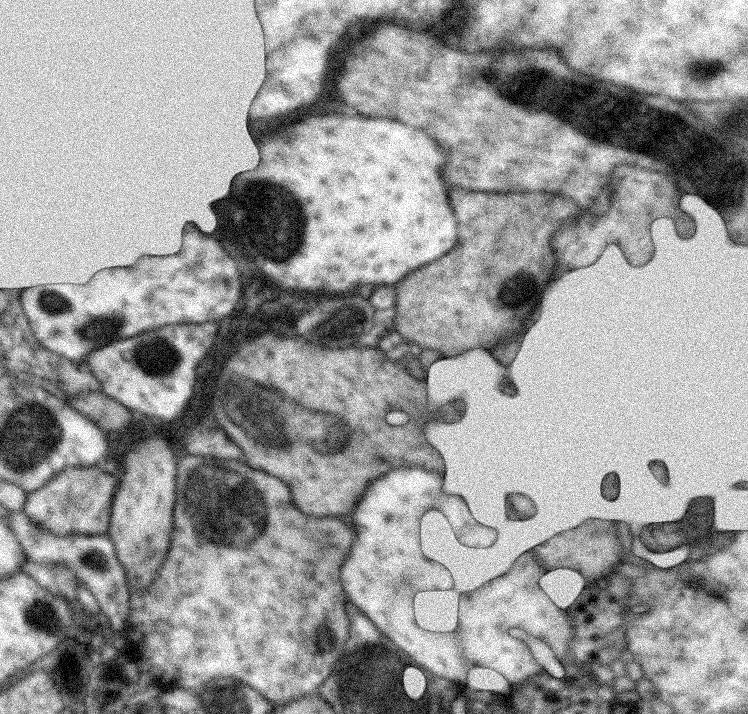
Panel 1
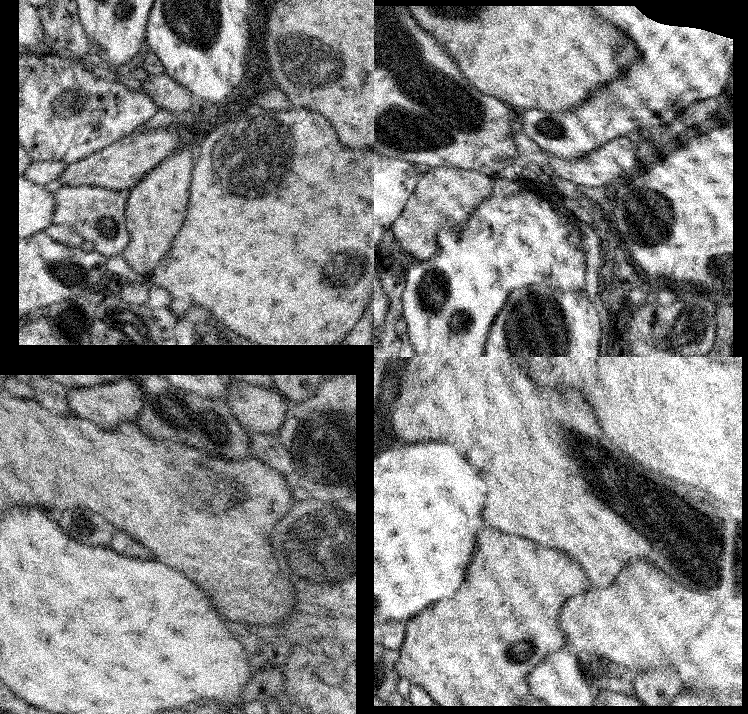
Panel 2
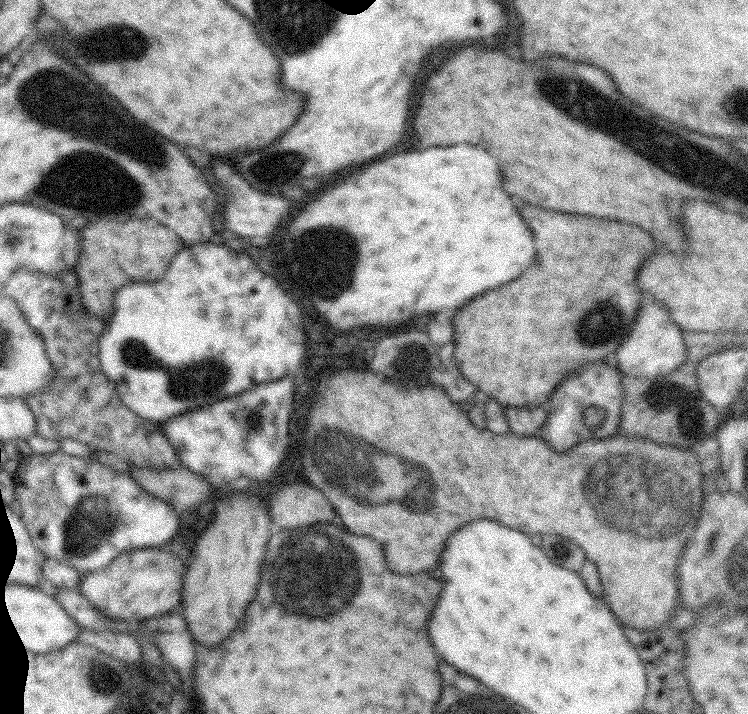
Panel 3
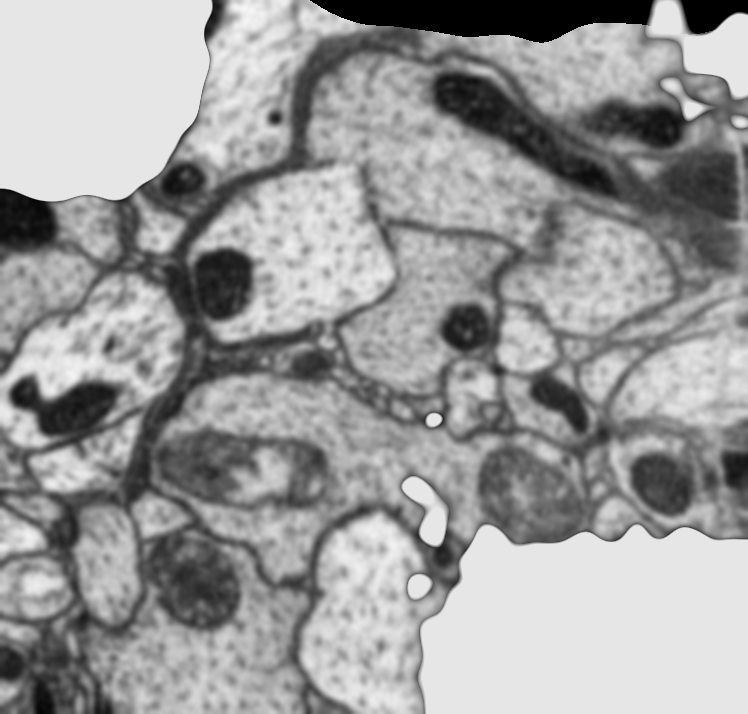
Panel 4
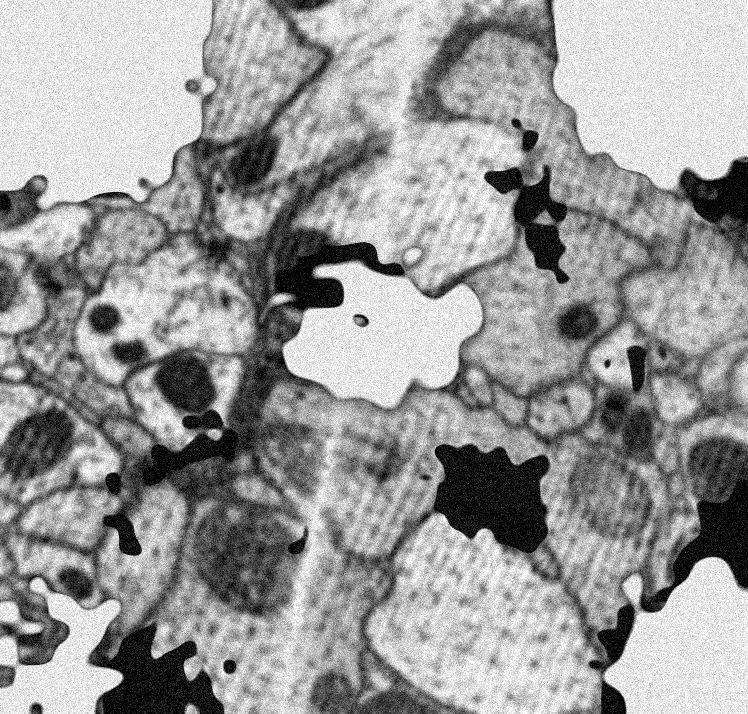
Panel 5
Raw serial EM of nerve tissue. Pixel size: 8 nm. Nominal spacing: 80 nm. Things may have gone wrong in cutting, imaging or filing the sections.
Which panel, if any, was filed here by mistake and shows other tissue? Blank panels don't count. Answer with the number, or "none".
none

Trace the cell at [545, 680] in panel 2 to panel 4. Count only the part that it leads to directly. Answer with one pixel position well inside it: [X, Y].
[527, 346]

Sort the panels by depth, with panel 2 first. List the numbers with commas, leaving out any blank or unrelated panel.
2, 5, 1, 3, 4

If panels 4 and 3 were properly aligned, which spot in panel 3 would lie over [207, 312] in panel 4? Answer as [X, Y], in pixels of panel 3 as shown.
[304, 290]

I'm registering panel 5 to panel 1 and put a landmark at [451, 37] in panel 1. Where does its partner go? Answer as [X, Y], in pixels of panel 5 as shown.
[533, 36]

